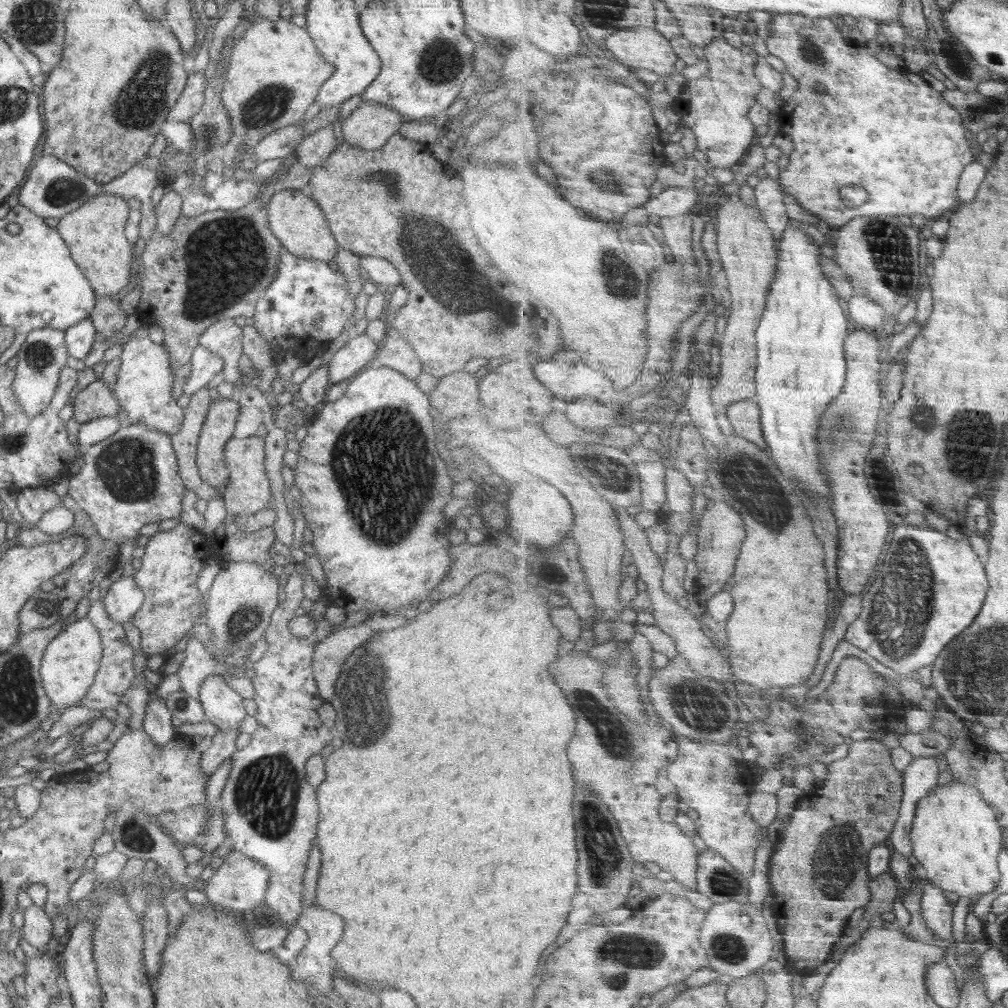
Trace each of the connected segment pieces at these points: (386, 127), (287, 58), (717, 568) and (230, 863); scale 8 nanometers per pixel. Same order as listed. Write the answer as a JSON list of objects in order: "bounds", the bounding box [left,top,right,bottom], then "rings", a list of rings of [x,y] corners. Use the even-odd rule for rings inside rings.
[{"bounds":[337,101,404,151],"rings":[[[361,101],[358,108],[337,124],[337,131],[341,132],[344,141],[349,142],[353,147],[371,151],[382,148],[393,134],[398,133],[403,122],[404,117],[390,107],[370,101]]]},{"bounds":[221,18,336,149],"rings":[[[258,18],[244,32],[244,36],[234,40],[234,43],[229,58],[230,66],[223,82],[221,101],[231,122],[233,134],[230,140],[239,141],[251,149],[273,130],[302,120],[309,106],[317,100],[320,87],[336,69],[321,57],[309,32],[288,19],[273,21]]]},{"bounds":[695,499,746,596],"rings":[[[722,499],[708,506],[697,530],[700,554],[695,557],[699,569],[696,584],[698,589],[707,590],[711,596],[726,590],[728,580],[737,571],[737,564],[742,555],[742,546],[746,542],[746,522],[744,522],[742,514],[728,504],[720,504],[720,500]]]},{"bounds":[204,848,270,916],"rings":[[[235,848],[228,856],[224,856],[221,865],[212,878],[205,882],[204,894],[209,902],[217,908],[234,912],[242,916],[243,912],[259,908],[265,902],[266,889],[270,885],[270,871],[262,864]]]}]

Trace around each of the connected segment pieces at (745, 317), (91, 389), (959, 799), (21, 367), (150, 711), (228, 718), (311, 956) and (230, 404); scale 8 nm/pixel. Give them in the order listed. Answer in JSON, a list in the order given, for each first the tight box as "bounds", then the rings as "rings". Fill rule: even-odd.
[{"bounds":[713,201,780,411],"rings":[[[725,201],[715,209],[718,225],[718,249],[726,266],[729,292],[732,290],[734,314],[728,320],[722,342],[721,373],[713,389],[713,400],[720,411],[746,400],[757,400],[757,371],[759,370],[759,340],[757,333],[768,306],[768,297],[780,272],[780,254],[774,230],[764,218],[758,205]]]},{"bounds":[73,379,120,423],"rings":[[[100,379],[80,388],[73,405],[75,413],[73,417],[79,423],[100,417],[114,417],[120,409],[118,398],[113,394],[112,389]]]},{"bounds":[912,785,1006,898],"rings":[[[938,785],[920,803],[912,838],[915,856],[927,882],[955,892],[960,898],[994,892],[1002,882],[998,856],[1005,848],[1006,831],[983,792],[974,785]]]},{"bounds":[13,328,69,417],"rings":[[[36,328],[28,334],[16,355],[18,364],[14,368],[13,382],[14,396],[22,406],[24,414],[29,417],[42,414],[42,410],[52,402],[61,370],[67,365],[66,358],[69,355],[64,331],[54,328]]]},{"bounds":[143,690,176,748],"rings":[[[156,690],[149,693],[149,701],[146,709],[146,718],[143,722],[144,730],[152,738],[152,744],[156,748],[168,744],[176,737],[175,726],[172,725],[172,713],[157,694]]]},{"bounds":[198,674,247,732],"rings":[[[212,674],[202,681],[198,699],[202,703],[207,720],[212,724],[216,724],[219,731],[232,729],[233,731],[241,732],[241,722],[247,716],[246,709],[244,709],[244,704],[242,703],[243,698],[224,681],[220,674]]]},{"bounds":[292,900,343,995],"rings":[[[316,900],[308,906],[303,906],[303,911],[295,920],[295,923],[307,932],[308,940],[304,948],[295,958],[298,963],[298,969],[295,969],[292,974],[292,982],[306,985],[311,993],[316,993],[317,995],[328,994],[332,990],[332,968],[335,966],[335,960],[331,952],[343,935],[342,922],[341,916],[330,911],[326,912],[326,910],[322,910],[322,907],[316,903]]]},{"bounds":[196,398,240,487],"rings":[[[236,398],[212,401],[203,422],[203,431],[197,444],[196,466],[202,480],[210,486],[220,487],[229,480],[229,470],[225,463],[225,444],[235,431],[240,414]]]}]

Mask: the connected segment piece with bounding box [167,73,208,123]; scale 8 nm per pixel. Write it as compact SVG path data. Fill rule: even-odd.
M192 73L189 75L186 86L181 92L182 96L178 98L176 104L170 110L167 120L188 123L203 105L207 81L204 74Z

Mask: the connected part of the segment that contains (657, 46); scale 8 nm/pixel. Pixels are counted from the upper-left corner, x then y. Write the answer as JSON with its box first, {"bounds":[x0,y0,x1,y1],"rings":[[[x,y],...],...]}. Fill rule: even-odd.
{"bounds":[605,27,681,77],"rings":[[[652,27],[621,29],[605,38],[605,44],[619,63],[629,68],[650,69],[662,77],[675,74],[681,57],[671,39]]]}

